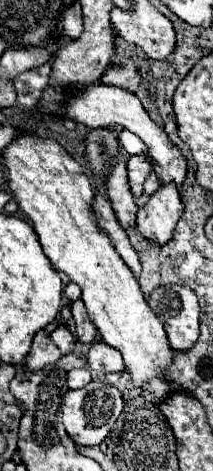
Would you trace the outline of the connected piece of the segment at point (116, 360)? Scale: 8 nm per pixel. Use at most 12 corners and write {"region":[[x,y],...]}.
{"region":[[93,343],[87,363],[95,373],[123,373],[123,357]]}

